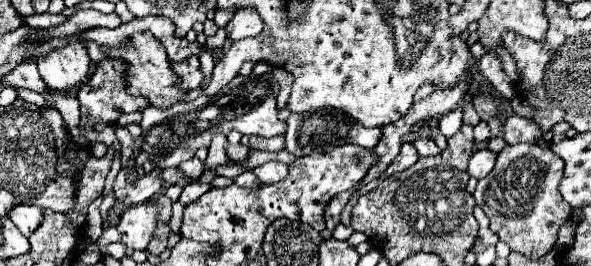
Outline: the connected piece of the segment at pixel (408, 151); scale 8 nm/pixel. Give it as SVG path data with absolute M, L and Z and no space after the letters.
M406 142L406 144L402 146L402 152L398 154L398 158L390 164L390 170L386 170L386 178L388 178L390 174L394 174L394 172L402 172L402 170L410 168L416 160L418 160L418 152L416 152L414 144Z

